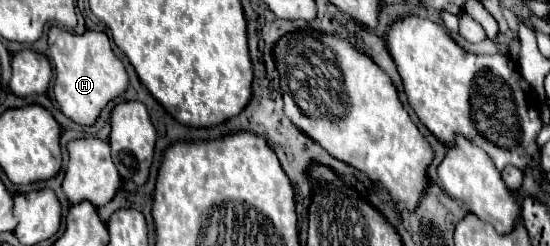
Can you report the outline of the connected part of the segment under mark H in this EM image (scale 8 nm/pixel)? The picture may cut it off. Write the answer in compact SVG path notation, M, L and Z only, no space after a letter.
M57 26L49 30L49 56L55 66L55 98L61 112L81 124L93 126L101 114L101 110L121 96L127 86L129 78L121 60L113 54L111 42L105 32L85 30L83 34L71 34Z

